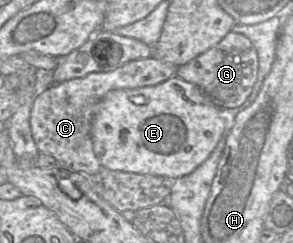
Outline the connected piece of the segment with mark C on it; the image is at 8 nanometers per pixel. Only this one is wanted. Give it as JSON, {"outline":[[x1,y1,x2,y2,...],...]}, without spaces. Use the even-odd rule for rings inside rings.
{"outline":[[153,55,129,61,110,72,93,72,82,78,53,84,36,96,31,108,30,127,39,152,54,157,59,168,64,170,96,174,102,165,93,150,91,127,99,102,112,90,154,86,176,75,176,71,176,66]]}

